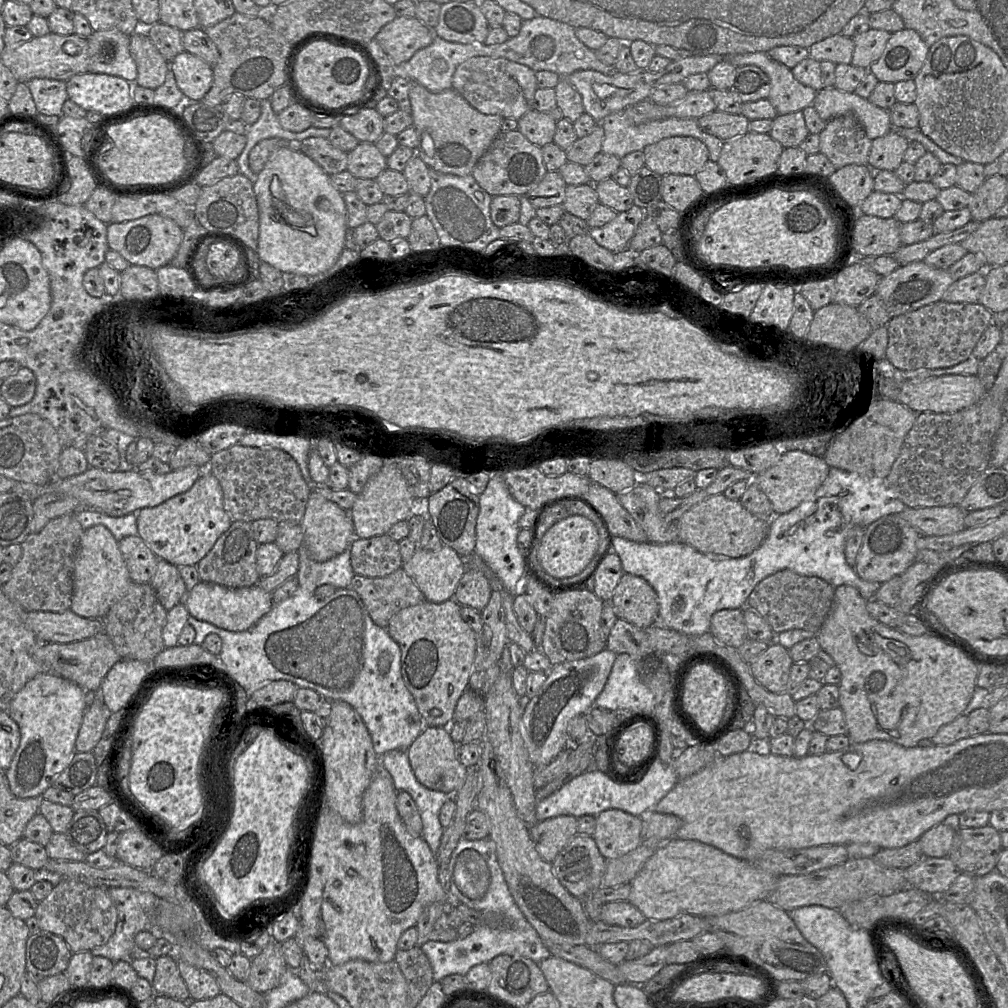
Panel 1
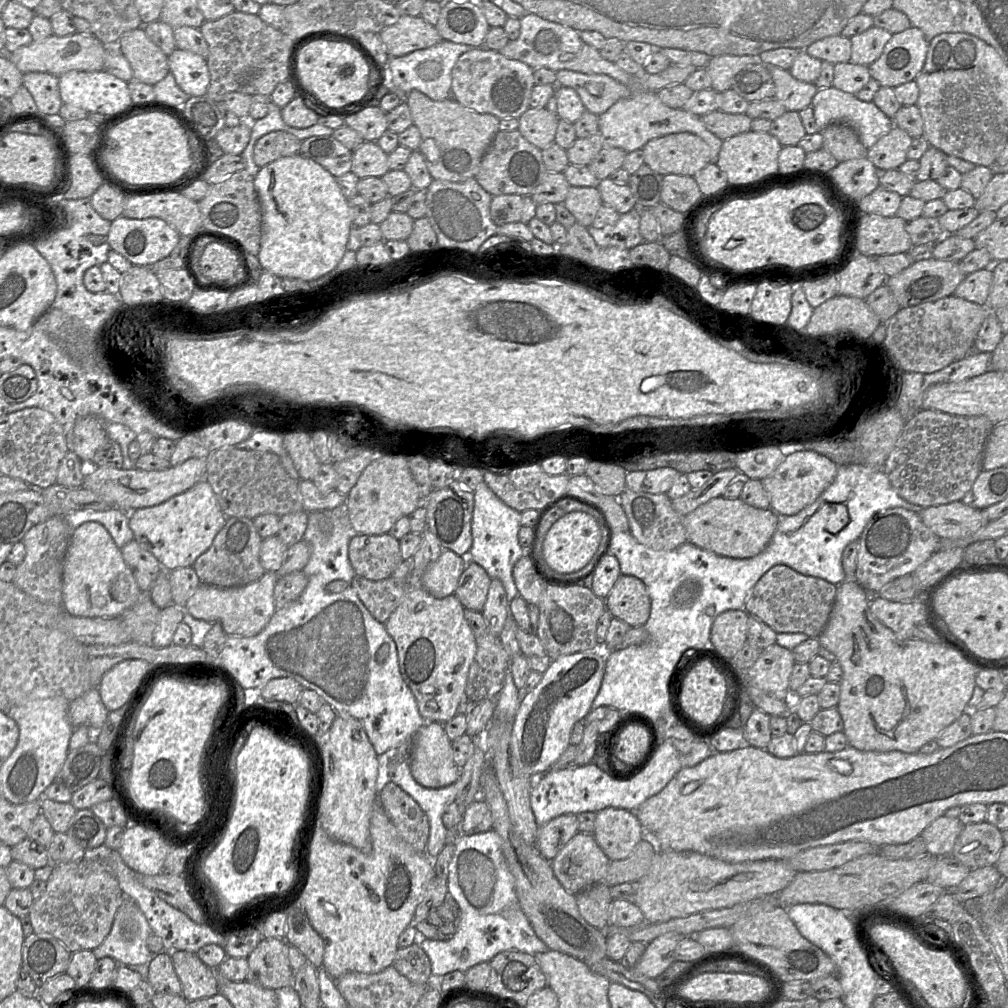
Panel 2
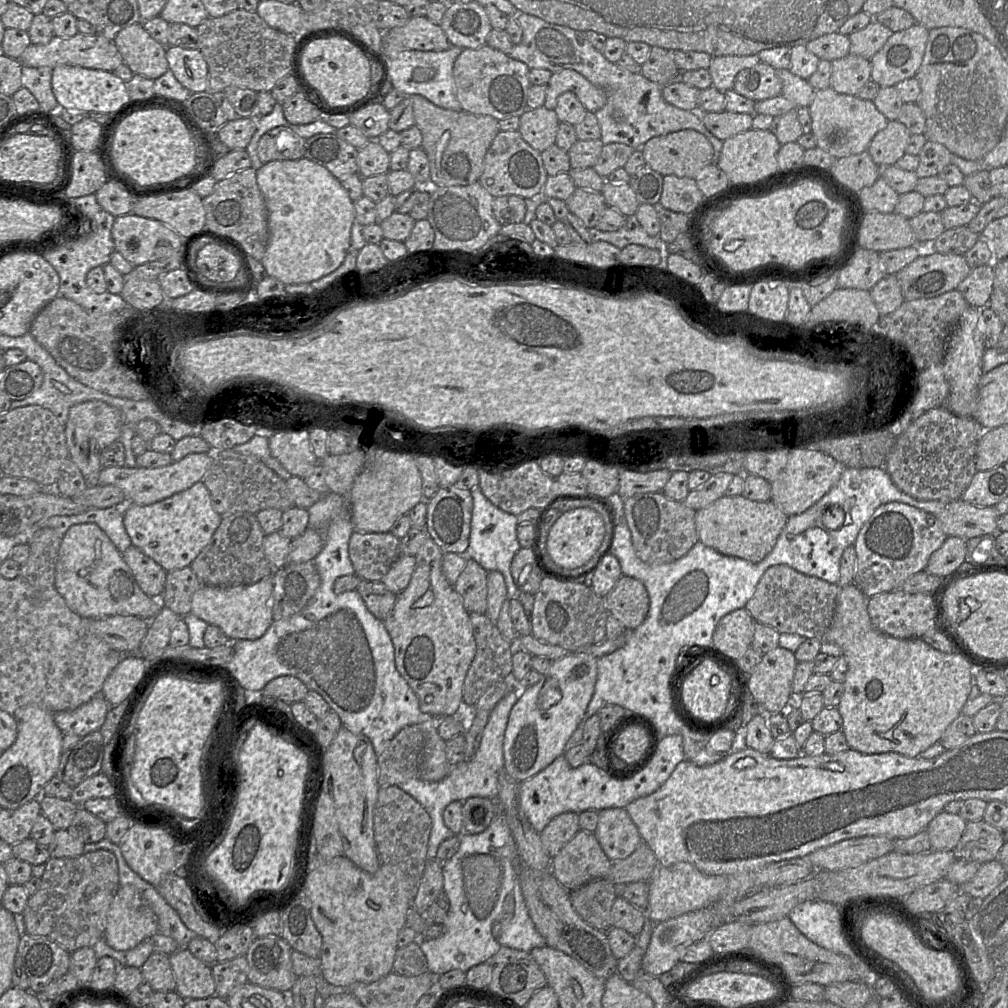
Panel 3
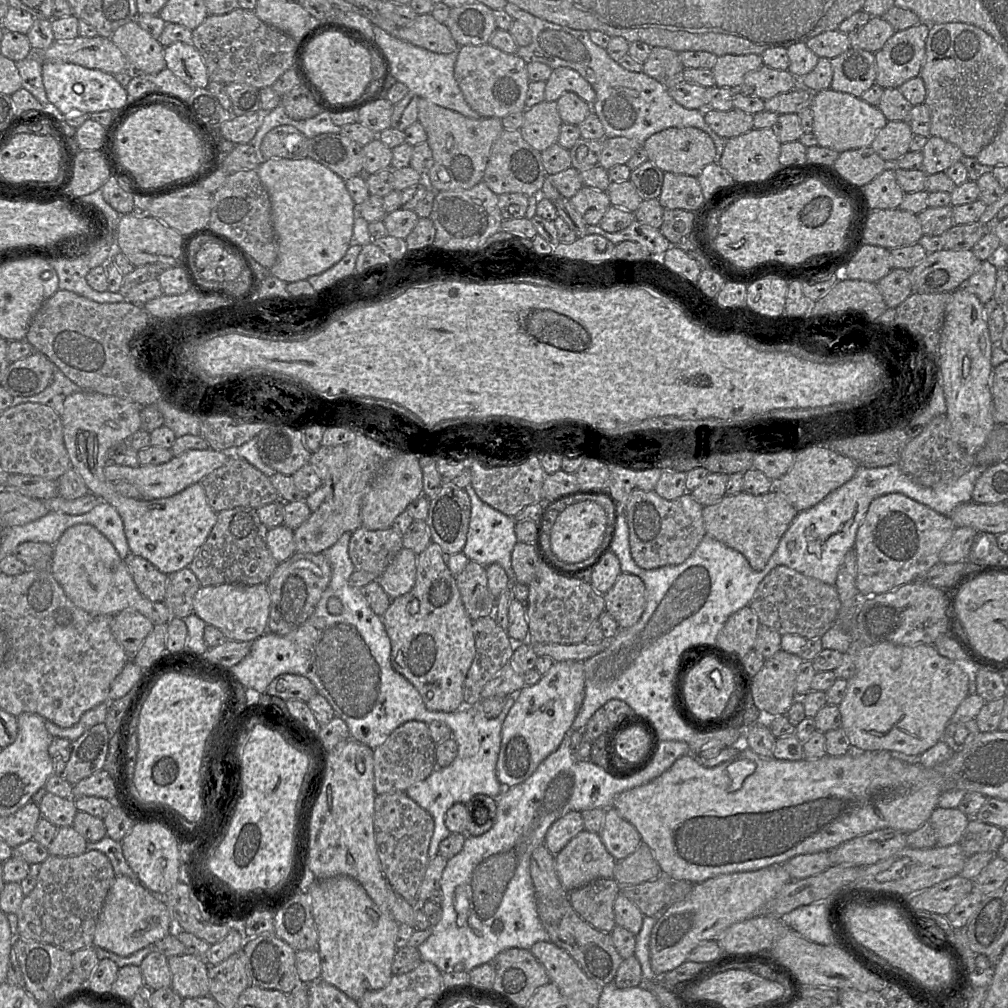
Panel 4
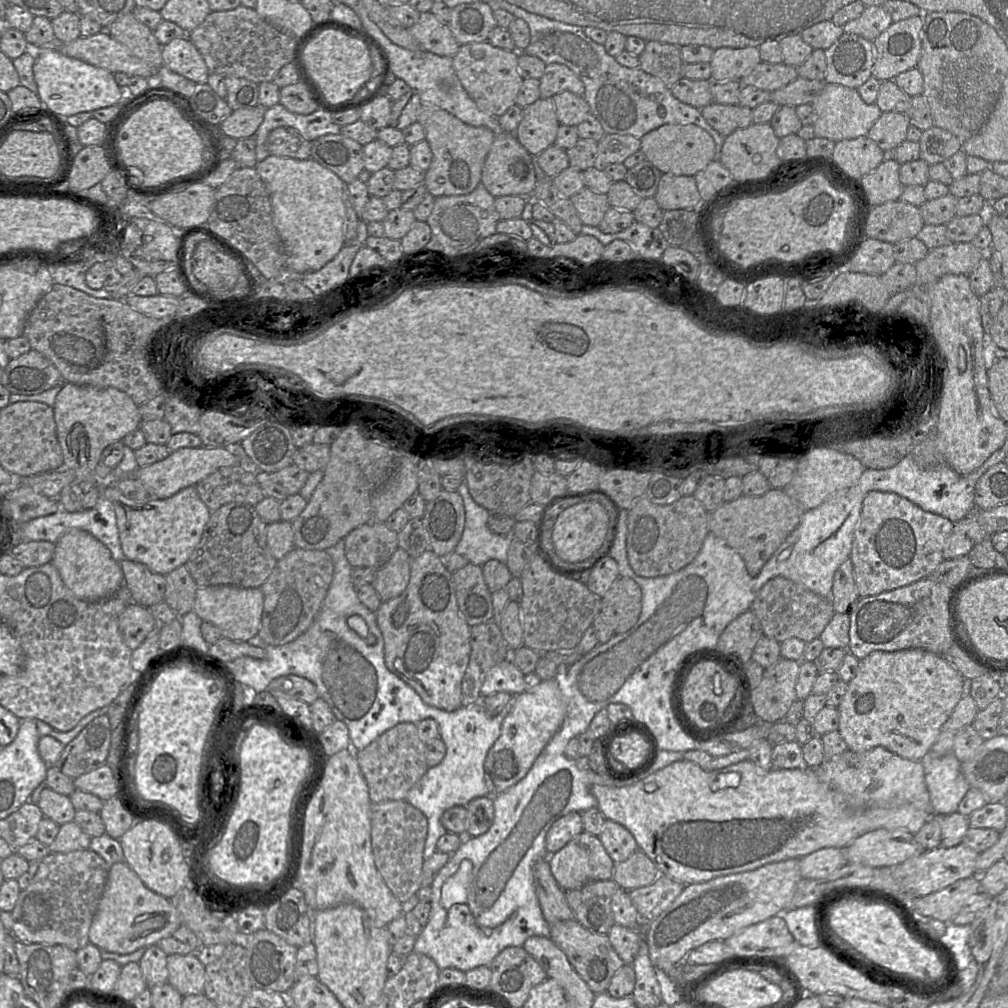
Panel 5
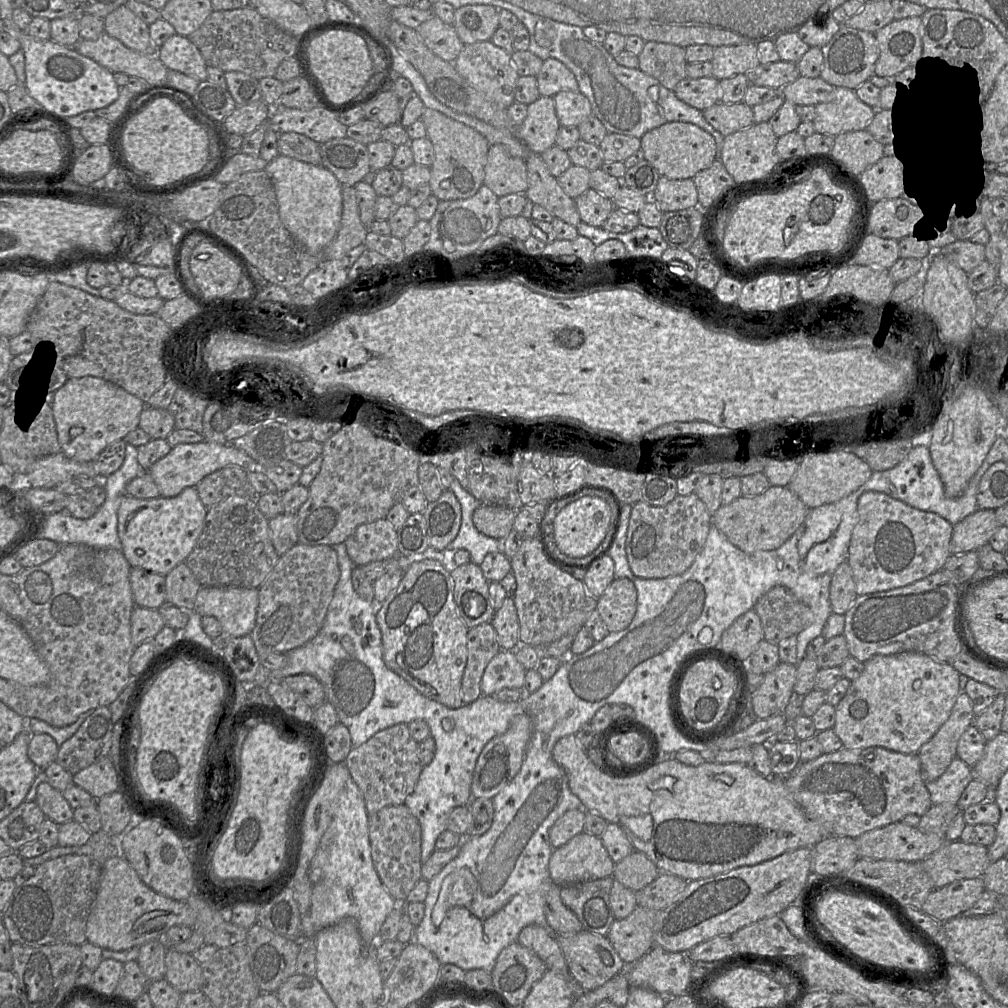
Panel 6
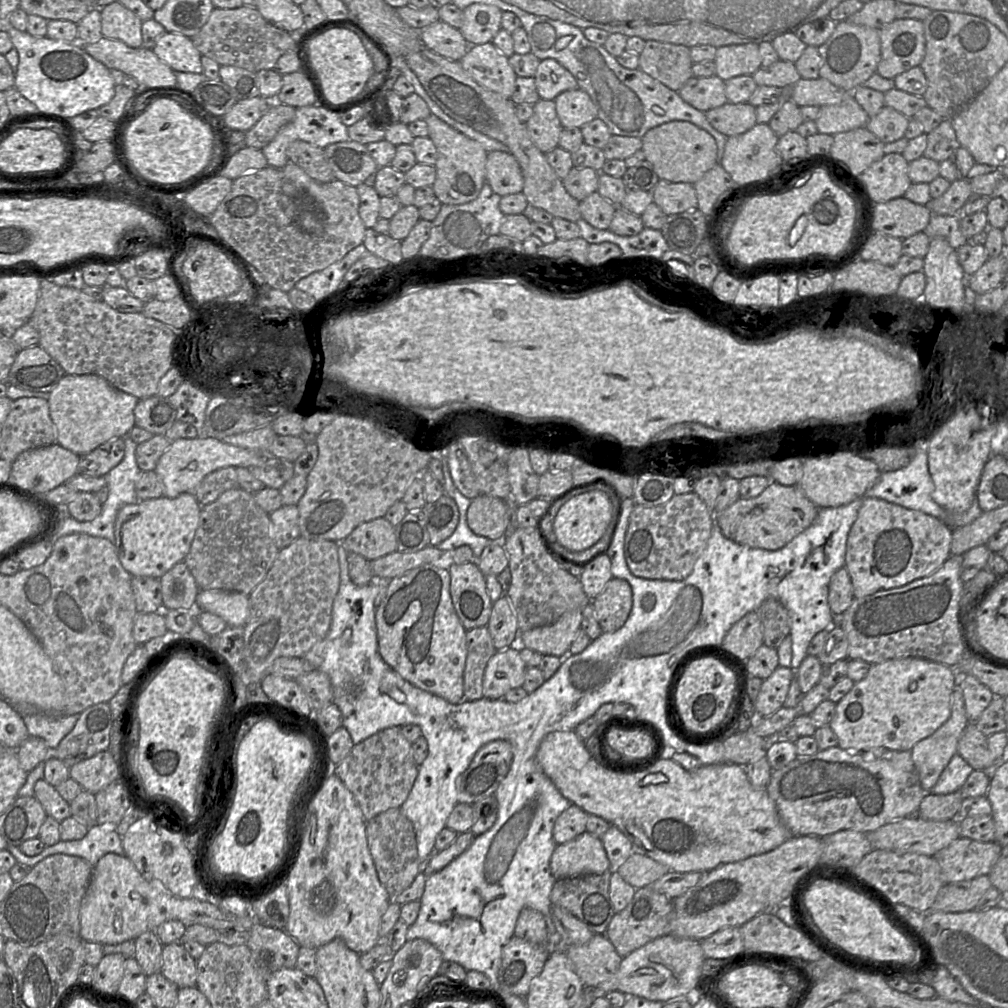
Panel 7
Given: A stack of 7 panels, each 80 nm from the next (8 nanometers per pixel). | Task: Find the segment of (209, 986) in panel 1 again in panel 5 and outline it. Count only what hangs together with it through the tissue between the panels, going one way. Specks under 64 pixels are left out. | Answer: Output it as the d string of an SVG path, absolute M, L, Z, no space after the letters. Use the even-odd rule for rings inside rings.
M196 953L167 956L168 981L182 996L203 994L205 966Z

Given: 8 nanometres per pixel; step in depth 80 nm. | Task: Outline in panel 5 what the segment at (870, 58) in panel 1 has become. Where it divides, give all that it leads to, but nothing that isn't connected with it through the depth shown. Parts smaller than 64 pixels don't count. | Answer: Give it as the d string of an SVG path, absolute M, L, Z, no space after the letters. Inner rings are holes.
M882 5L865 7L863 13L843 27L843 33L857 34L874 41L892 23L892 19Z

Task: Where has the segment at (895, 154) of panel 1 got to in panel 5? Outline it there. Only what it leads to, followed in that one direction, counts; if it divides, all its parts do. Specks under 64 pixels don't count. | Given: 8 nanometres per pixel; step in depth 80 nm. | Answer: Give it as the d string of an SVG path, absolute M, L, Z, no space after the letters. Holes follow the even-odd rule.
M882 112L867 136L883 151L895 149L906 140L910 123L904 113Z

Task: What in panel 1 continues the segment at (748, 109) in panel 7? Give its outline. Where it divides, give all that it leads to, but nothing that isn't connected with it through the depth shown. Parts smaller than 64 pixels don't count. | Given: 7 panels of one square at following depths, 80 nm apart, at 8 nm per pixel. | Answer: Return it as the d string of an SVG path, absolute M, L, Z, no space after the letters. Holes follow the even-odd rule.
M712 111L697 119L699 127L706 133L726 141L749 132L749 121L742 114Z

